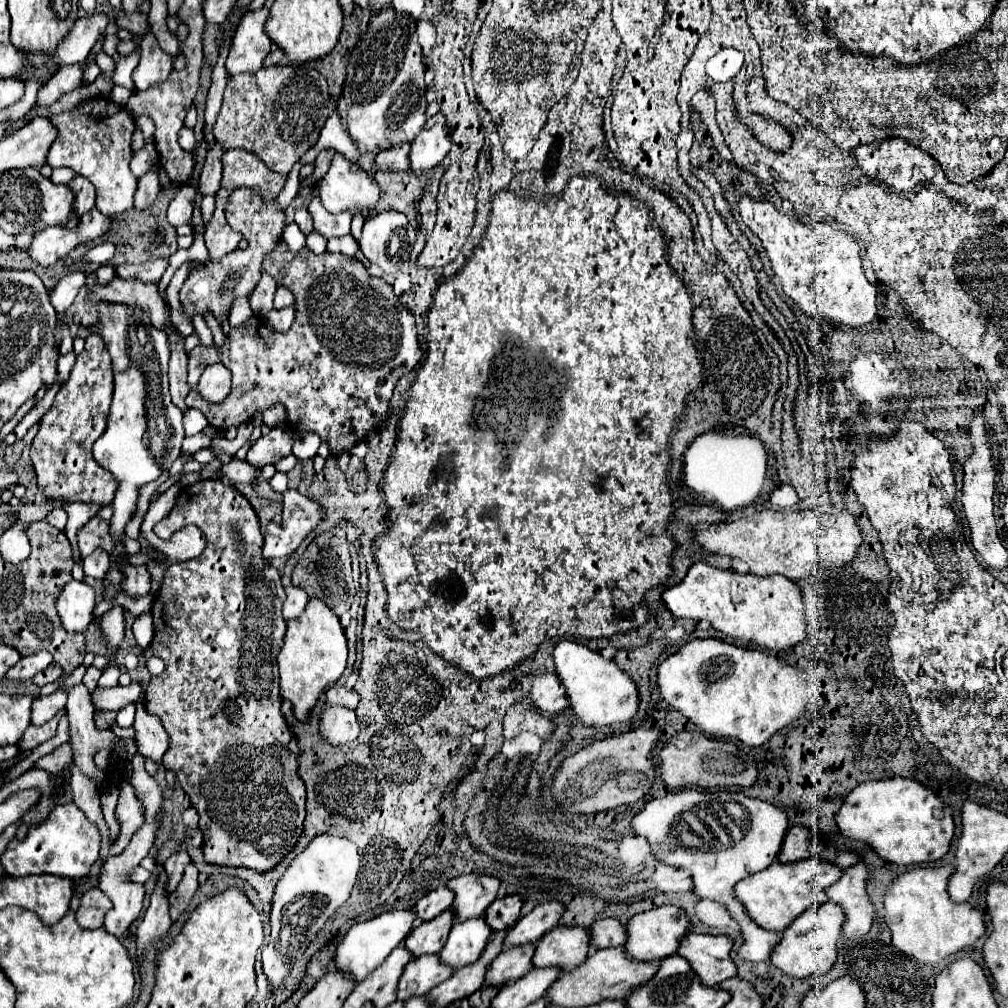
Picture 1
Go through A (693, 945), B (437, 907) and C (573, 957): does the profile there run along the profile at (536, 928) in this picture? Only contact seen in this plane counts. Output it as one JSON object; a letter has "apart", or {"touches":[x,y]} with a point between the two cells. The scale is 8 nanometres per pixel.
{"A":"apart","B":"apart","C":{"touches":[545,933]}}

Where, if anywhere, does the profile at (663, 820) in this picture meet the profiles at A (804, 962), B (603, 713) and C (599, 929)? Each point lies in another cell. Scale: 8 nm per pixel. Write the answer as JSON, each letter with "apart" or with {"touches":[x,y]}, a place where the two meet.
{"A":{"touches":[776,946]},"B":"apart","C":"apart"}

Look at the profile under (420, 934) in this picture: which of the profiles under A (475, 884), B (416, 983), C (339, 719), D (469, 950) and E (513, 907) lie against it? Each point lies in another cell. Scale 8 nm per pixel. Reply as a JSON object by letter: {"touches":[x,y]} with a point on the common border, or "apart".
{"A":{"touches":[453,914]},"B":{"touches":[426,953]},"C":"apart","D":{"touches":[447,937]},"E":"apart"}

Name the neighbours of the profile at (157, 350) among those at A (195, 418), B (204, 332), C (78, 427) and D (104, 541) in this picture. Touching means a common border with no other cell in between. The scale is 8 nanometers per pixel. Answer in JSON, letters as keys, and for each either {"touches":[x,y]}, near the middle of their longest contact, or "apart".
{"A":{"touches":[182,425]},"B":"apart","C":{"touches":[108,415]},"D":{"touches":[110,534]}}

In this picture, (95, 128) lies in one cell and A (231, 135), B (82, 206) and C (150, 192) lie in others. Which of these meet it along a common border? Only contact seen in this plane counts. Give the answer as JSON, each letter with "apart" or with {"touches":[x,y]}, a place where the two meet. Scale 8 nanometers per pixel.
{"A":"apart","B":{"touches":[91,184]},"C":{"touches":[134,192]}}

